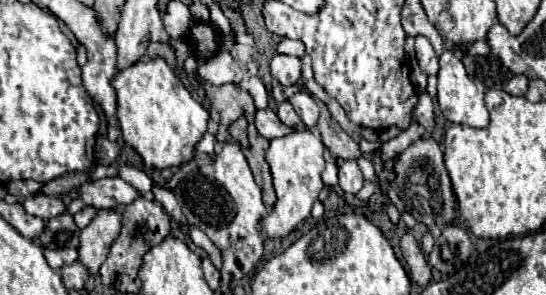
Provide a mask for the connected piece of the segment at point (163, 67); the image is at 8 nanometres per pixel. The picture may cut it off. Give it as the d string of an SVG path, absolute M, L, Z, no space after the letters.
M143 58L113 78L117 92L117 118L123 140L137 150L145 166L171 168L189 162L197 142L207 132L209 112L189 94L183 82L161 58Z

